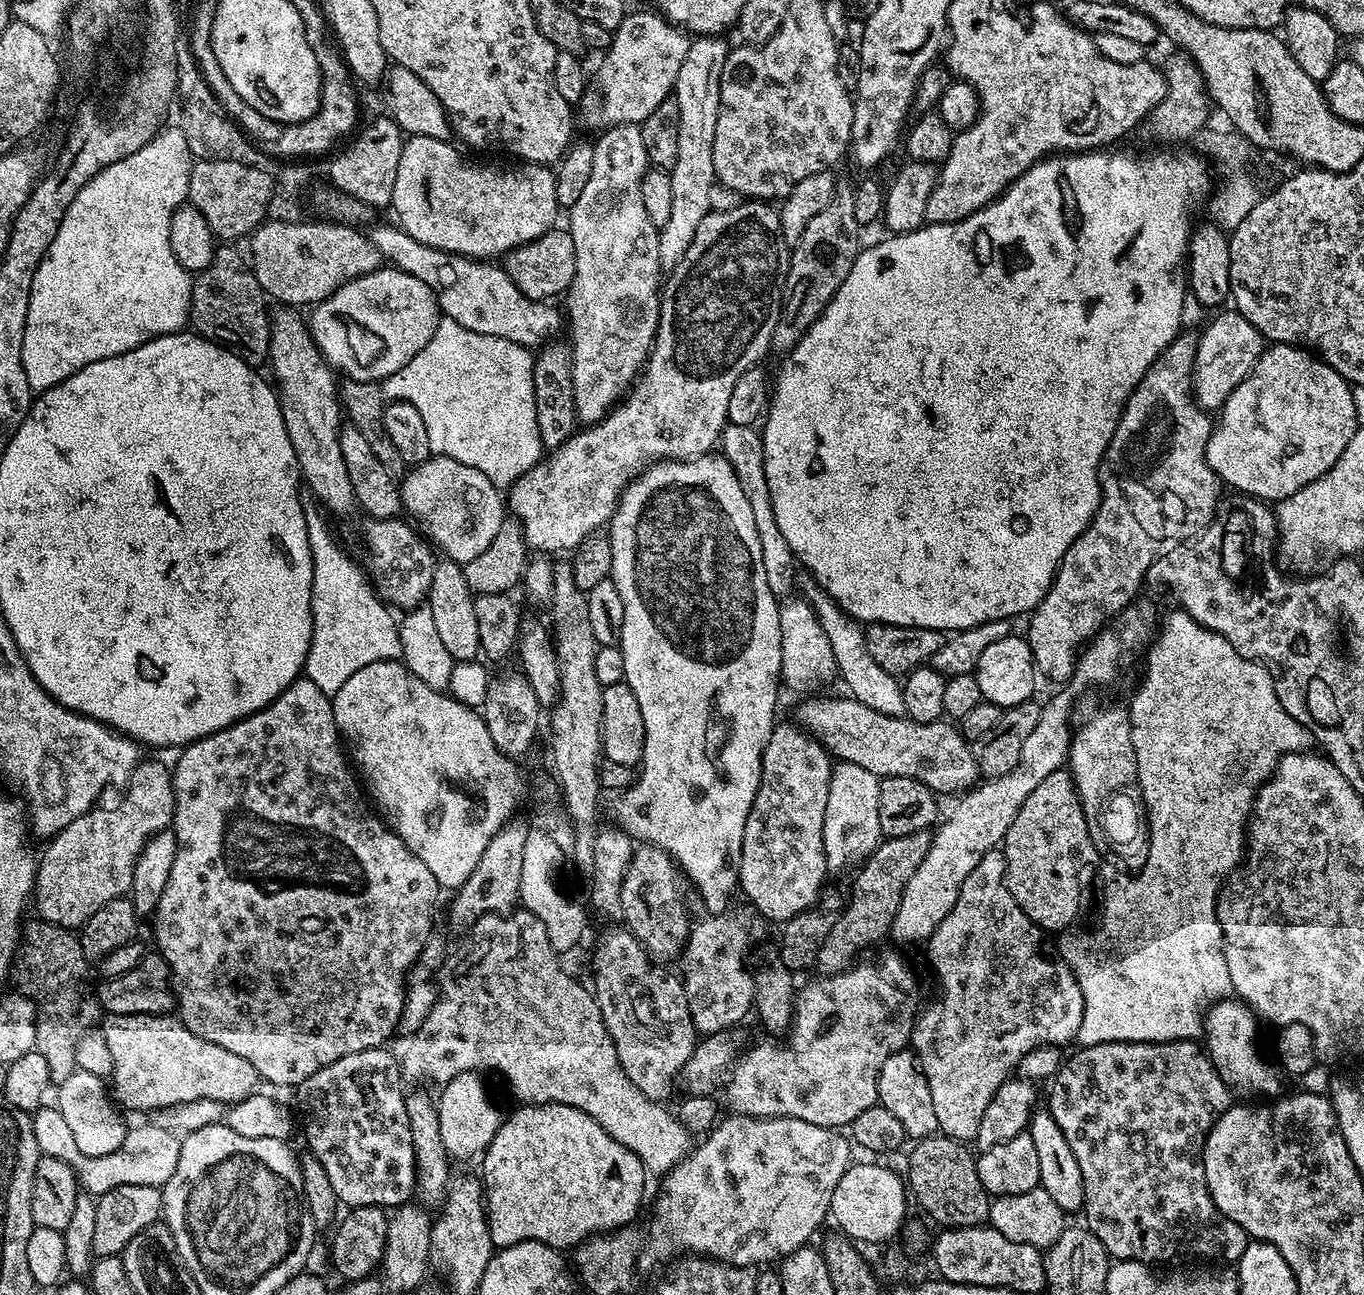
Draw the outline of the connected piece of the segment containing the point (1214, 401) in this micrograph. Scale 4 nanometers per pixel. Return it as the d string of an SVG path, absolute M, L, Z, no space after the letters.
M1235 310L1223 312L1216 314L1221 316L1214 317L1212 321L1209 319L1203 325L1204 333L1196 340L1196 357L1192 367L1192 394L1196 403L1205 410L1223 408L1228 395L1242 383L1266 347L1264 337L1254 325L1246 322L1242 313Z

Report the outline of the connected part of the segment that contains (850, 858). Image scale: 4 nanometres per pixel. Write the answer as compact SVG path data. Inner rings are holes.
M843 762L832 765L826 794L826 818L822 826L824 857L829 869L848 868L871 856L882 837L878 826L878 790L881 777ZM856 860L856 861L855 861Z

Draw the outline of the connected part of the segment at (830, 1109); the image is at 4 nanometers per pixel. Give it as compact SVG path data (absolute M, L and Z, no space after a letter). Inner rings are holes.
M888 952L885 956L878 957L873 964L859 964L857 963L846 972L841 972L838 976L816 978L820 980L812 980L805 988L803 985L797 991L792 1022L786 1033L788 1041L781 1048L775 1048L772 1044L756 1044L749 1052L741 1051L739 1053L738 1059L727 1073L726 1083L723 1085L723 1088L725 1087L724 1092L728 1095L728 1104L732 1107L729 1109L735 1115L789 1116L790 1118L798 1118L802 1122L810 1122L814 1126L840 1130L845 1126L852 1125L854 1118L858 1118L858 1114L862 1114L862 1110L870 1110L870 1106L874 1106L878 1102L878 1074L880 1073L880 1067L882 1062L886 1062L886 1058L890 1058L890 1054L905 1051L906 1045L911 1041L912 1025L915 1024L918 1015L916 1003L920 1000L920 988L916 985L916 976L912 973L911 966L896 952Z

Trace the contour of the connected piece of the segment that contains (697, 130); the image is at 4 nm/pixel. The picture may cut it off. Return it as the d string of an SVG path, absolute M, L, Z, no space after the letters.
M701 36L693 39L688 45L688 53L682 62L682 70L678 70L678 78L674 95L678 102L678 162L670 169L671 209L670 218L666 226L659 228L660 245L658 256L660 267L665 273L672 272L678 262L682 262L682 254L690 250L690 242L694 242L694 234L698 226L702 226L702 218L712 211L709 201L710 188L717 184L714 170L714 130L718 126L718 106L720 105L720 79L722 66L726 66L726 58L730 51L730 44L720 36Z

